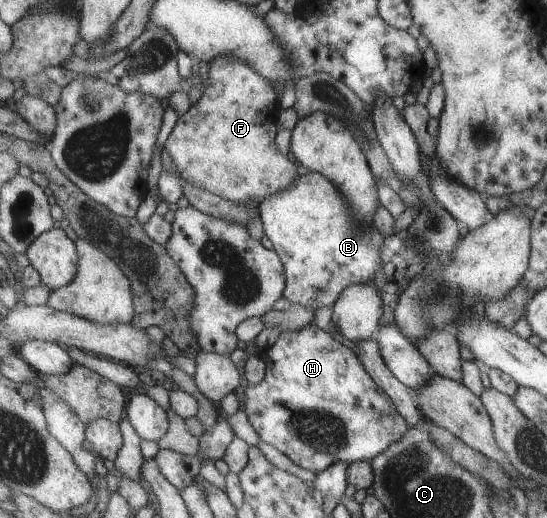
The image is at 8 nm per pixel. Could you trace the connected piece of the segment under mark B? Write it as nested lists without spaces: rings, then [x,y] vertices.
[[[309,171],[304,176],[298,176],[284,192],[264,198],[256,208],[264,235],[270,240],[274,252],[282,262],[285,276],[282,296],[290,303],[312,309],[331,307],[344,288],[372,281],[378,266],[386,259],[380,251],[380,238],[373,224],[356,218],[338,188],[318,172]]]

